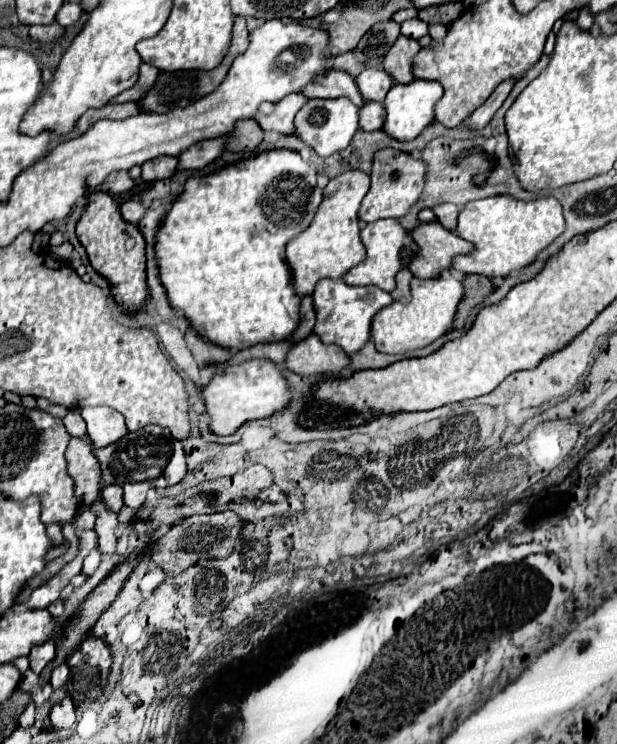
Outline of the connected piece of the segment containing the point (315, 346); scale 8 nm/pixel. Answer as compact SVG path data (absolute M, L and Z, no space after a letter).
M315 333L295 343L285 357L285 367L289 371L307 377L337 375L347 363L349 357L343 349L339 349L339 345L323 345Z

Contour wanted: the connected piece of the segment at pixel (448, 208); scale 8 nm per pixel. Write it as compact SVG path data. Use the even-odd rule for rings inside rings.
M443 203L443 205L437 205L433 207L433 213L437 217L437 221L449 229L449 231L455 231L457 227L457 215L459 215L459 207L453 205L453 203Z

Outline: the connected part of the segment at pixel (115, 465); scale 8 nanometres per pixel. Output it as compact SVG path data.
M145 425L135 433L103 447L93 449L101 465L101 485L119 485L123 487L123 499L127 507L141 507L151 489L163 489L179 483L187 473L185 453L181 441L171 437L171 431L159 425Z

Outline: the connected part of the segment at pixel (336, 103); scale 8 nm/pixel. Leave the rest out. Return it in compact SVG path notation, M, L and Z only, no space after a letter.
M347 97L307 99L307 105L303 105L295 117L295 135L311 145L321 157L329 157L345 149L351 143L355 131L359 131L359 109L347 101Z

